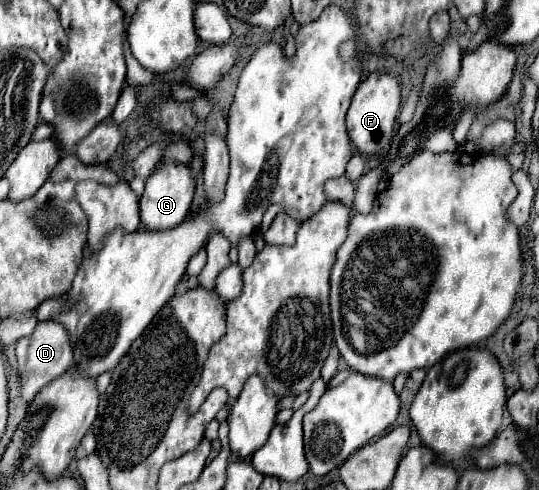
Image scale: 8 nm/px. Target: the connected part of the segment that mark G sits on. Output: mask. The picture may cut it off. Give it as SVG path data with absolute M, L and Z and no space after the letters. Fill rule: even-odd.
M162 164L146 180L146 190L140 198L140 220L146 230L170 230L186 220L194 196L194 178L186 164Z

